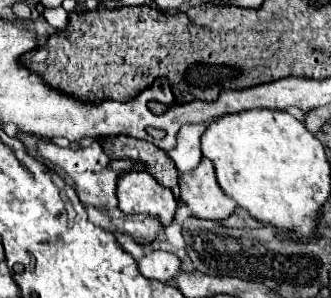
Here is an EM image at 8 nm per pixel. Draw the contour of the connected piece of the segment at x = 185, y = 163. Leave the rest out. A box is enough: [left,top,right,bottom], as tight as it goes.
[168,124,206,172]

